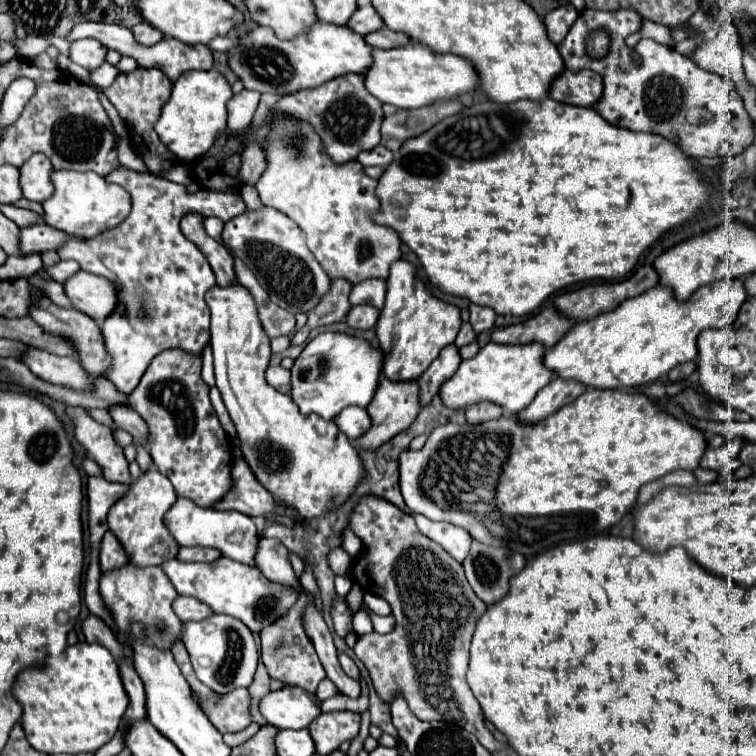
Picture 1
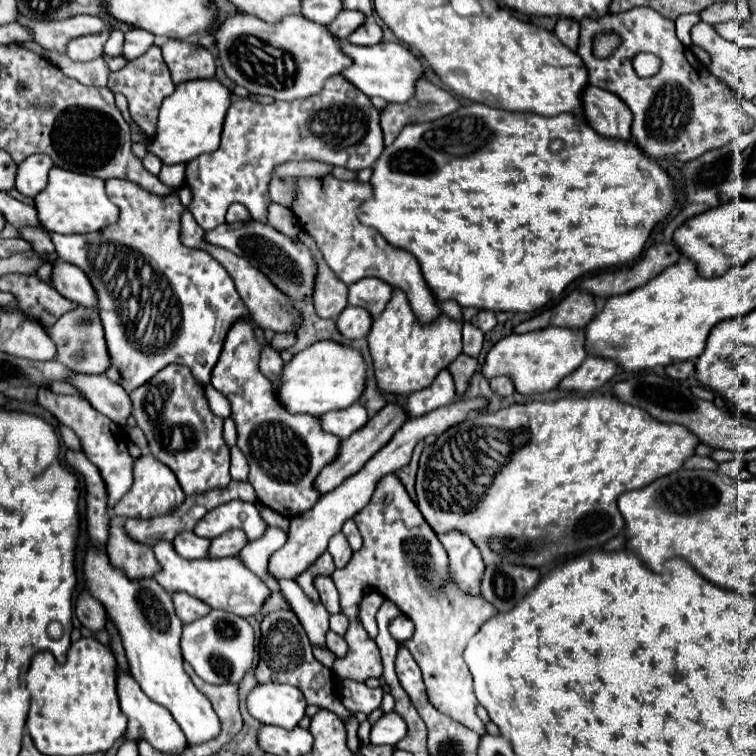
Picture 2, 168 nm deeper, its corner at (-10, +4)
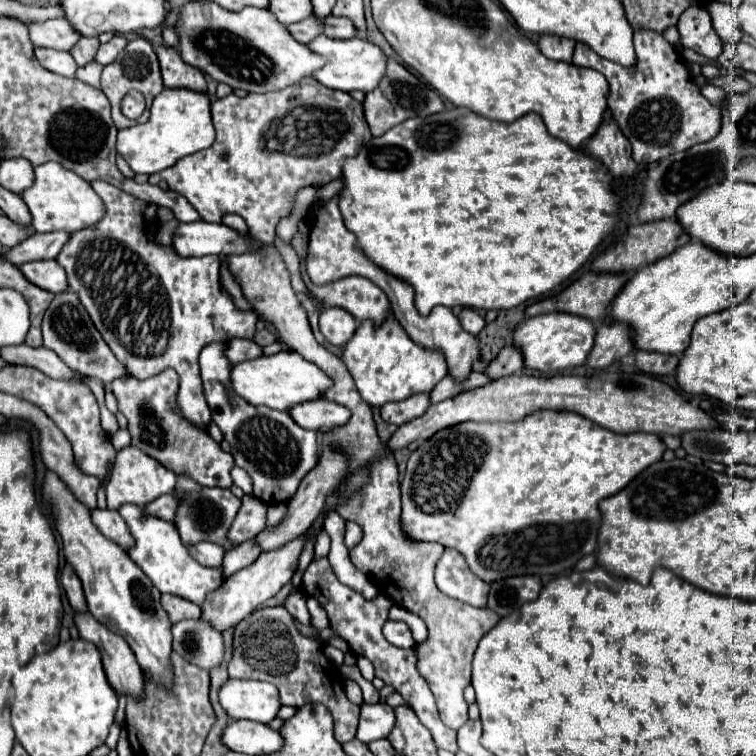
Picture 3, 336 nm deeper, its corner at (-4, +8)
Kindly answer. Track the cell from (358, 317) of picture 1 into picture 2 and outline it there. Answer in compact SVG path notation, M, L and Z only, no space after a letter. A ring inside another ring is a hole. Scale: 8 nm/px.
M346 307L336 319L336 327L346 339L366 337L370 325L372 325L372 317L368 317L368 313L360 307Z

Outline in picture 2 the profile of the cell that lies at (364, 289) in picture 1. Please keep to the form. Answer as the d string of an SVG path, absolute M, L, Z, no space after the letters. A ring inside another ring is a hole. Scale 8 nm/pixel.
M360 279L348 287L348 305L364 307L376 319L388 305L392 287L380 279Z

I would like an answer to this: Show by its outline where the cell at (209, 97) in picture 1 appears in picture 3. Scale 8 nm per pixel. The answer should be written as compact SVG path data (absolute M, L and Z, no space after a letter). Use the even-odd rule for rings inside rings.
M164 89L152 103L148 123L122 129L118 133L116 149L128 161L134 173L152 175L174 165L186 155L208 149L214 139L216 133L210 115L208 93L192 89Z

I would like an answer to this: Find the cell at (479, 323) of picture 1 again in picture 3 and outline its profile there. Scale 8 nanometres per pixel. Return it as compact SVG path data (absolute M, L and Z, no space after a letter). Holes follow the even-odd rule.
M462 309L462 313L460 313L458 319L460 319L462 327L468 333L472 333L472 335L478 335L482 331L482 327L484 327L484 319L476 311L472 311L472 309Z

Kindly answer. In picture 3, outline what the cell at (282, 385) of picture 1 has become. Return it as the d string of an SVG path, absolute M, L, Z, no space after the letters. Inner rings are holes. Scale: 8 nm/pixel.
M234 339L234 341L228 341L228 359L234 365L236 363L242 363L242 361L258 359L262 355L264 355L262 347L256 345L254 341L250 341L250 339Z

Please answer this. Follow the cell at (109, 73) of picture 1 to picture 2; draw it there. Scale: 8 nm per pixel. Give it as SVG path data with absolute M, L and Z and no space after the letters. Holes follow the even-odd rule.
M46 51L46 59L52 61L52 65L60 67L62 73L72 79L78 79L84 85L96 85L96 87L104 87L108 81L108 67L104 63L104 59L94 59L94 61L72 61L68 55L62 55L58 51Z

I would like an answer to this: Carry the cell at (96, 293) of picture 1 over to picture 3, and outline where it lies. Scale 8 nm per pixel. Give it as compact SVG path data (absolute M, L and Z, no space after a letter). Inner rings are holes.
M30 261L26 265L20 267L24 277L28 277L34 285L50 291L50 293L64 293L68 291L68 277L66 271L62 271L62 267L54 261Z

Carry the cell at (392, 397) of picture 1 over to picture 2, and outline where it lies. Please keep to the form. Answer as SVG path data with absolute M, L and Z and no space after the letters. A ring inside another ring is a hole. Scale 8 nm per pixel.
M388 405L380 413L376 413L376 417L372 417L362 429L358 429L356 433L352 433L352 437L342 439L340 441L340 455L336 455L336 461L332 461L332 465L326 465L318 473L318 477L316 477L316 491L324 495L324 493L336 489L350 475L358 473L366 465L366 461L392 439L392 435L396 433L396 429L400 429L406 423L406 419L408 419L408 415L404 415L402 405Z

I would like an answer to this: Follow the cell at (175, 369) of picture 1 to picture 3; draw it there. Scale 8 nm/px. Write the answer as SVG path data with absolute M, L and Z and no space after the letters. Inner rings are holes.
M164 369L162 373L144 381L136 381L134 377L120 377L110 385L120 413L128 419L128 431L132 435L134 447L154 457L176 475L188 475L202 487L232 487L230 469L234 459L230 453L220 449L220 445L208 435L206 429L194 425L180 413L176 405L180 381L174 369Z

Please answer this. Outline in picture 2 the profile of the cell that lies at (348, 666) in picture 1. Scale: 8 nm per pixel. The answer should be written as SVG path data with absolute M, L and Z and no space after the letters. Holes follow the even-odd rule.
M328 631L328 633L326 633L326 645L328 645L328 649L330 649L336 657L344 657L346 651L348 651L348 645L346 645L344 637L336 635L334 631Z

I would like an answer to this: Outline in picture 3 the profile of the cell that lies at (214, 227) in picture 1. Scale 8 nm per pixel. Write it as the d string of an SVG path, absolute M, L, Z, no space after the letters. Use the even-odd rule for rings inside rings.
M306 77L306 81L290 85L290 89L282 89L282 93L252 93L246 97L230 93L224 99L216 99L212 103L212 121L218 131L214 145L180 159L176 165L164 169L158 175L150 175L150 183L166 181L170 189L182 193L188 199L188 203L200 213L204 221L218 223L224 213L242 215L249 233L264 245L272 245L276 235L274 227L290 213L292 197L300 187L328 183L340 177L342 161L358 155L364 141L368 143L372 139L362 105L354 101L350 93L324 87L314 77Z

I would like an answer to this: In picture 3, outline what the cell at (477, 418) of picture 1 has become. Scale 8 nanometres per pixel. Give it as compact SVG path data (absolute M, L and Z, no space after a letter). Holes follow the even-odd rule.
M506 345L496 359L490 361L490 365L486 367L486 375L494 381L494 379L500 379L500 377L508 377L508 375L514 375L516 371L520 371L524 365L522 365L522 353L514 347L514 345Z

